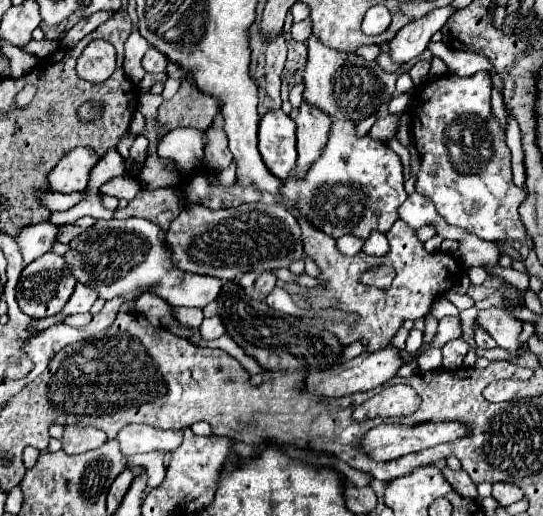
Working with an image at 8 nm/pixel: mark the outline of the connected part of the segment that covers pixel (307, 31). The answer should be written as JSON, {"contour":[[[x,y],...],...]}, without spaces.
{"contour":[[[310,18],[292,24],[292,38],[308,38],[310,34],[312,34],[312,20]]]}

